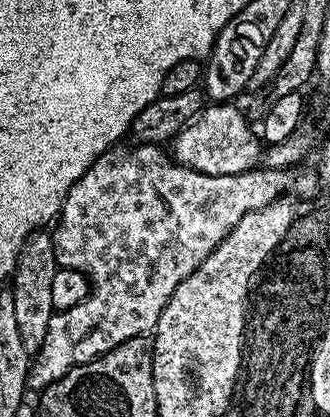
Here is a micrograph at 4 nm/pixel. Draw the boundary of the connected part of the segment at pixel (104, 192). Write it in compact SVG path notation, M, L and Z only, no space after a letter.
M138 143L134 145L131 151L118 150L111 149L105 151L80 177L80 181L76 181L72 185L72 189L68 189L66 200L56 220L56 226L53 228L54 252L56 253L58 266L71 267L77 271L83 271L87 279L90 280L91 288L86 299L80 301L80 305L72 305L72 309L67 311L55 311L52 321L48 321L48 334L44 336L44 345L40 345L37 356L30 365L30 382L28 387L31 392L41 392L48 385L60 381L60 377L64 377L72 368L92 361L97 355L108 353L116 345L120 345L132 337L153 332L158 325L158 318L164 309L164 305L168 305L172 293L176 293L176 285L180 285L180 281L184 281L190 276L213 253L216 245L220 245L220 241L224 241L224 237L228 237L228 233L242 218L256 209L264 209L270 203L275 203L277 199L283 198L287 194L286 190L290 187L291 172L286 169L281 171L255 169L253 171L245 171L244 173L236 173L235 175L209 175L208 173L200 173L196 169L188 169L184 165L175 163L167 152L166 155L162 152L165 150L161 146L153 143Z

